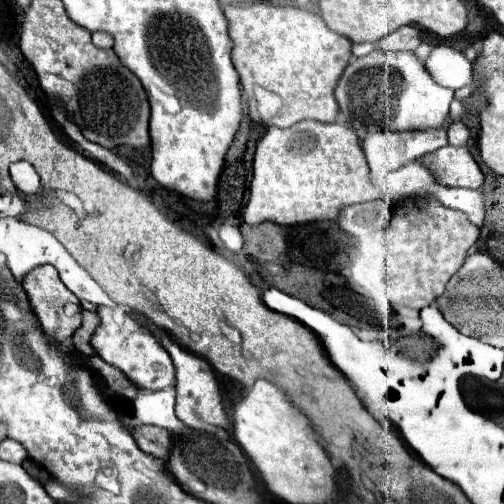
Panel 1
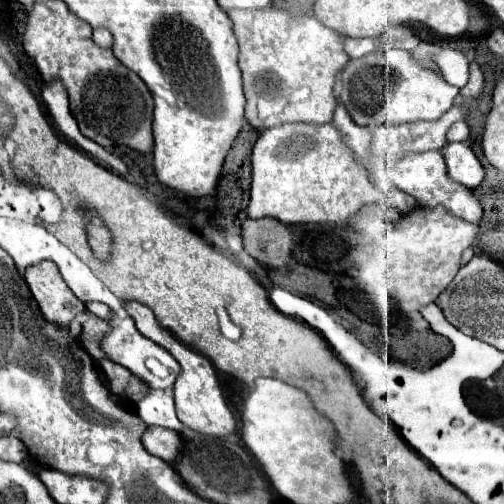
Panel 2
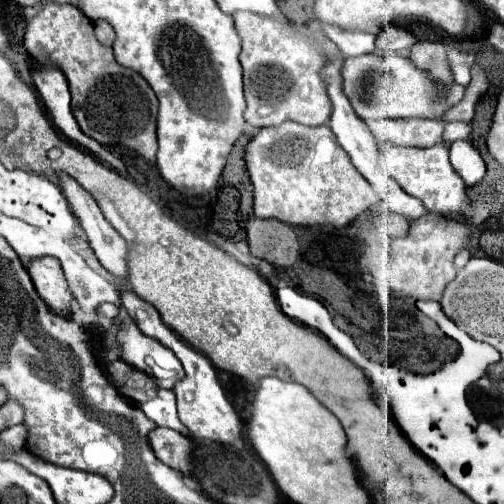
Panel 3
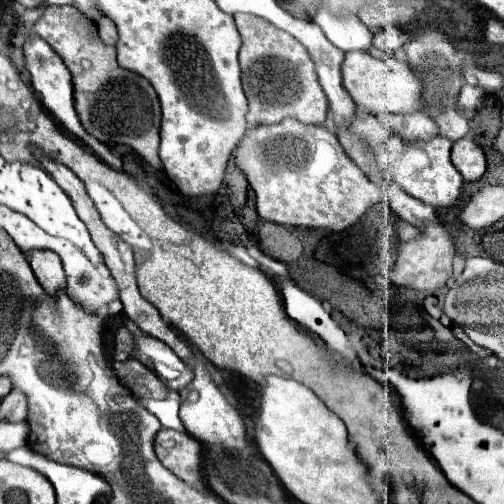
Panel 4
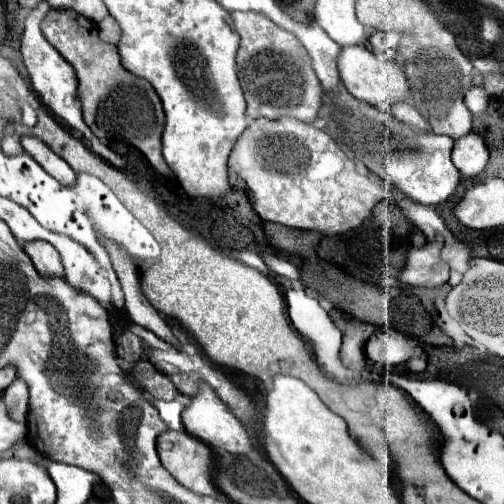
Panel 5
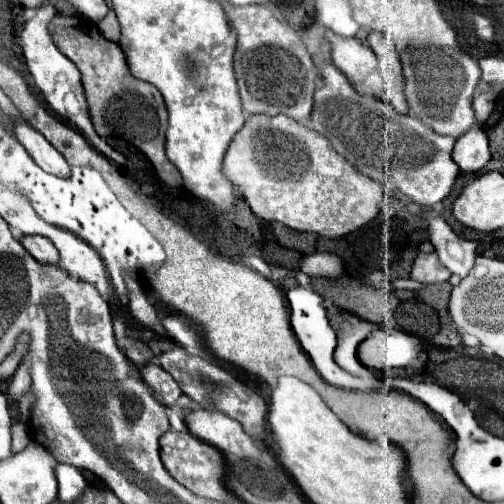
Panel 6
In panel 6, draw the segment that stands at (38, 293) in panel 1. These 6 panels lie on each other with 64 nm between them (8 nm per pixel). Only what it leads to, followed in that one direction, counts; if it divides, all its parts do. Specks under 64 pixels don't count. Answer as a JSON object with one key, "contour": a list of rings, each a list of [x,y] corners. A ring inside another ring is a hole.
{"contour":[[[24,236],[22,246],[32,254],[34,260],[38,260],[40,264],[56,264],[60,262],[58,250],[54,248],[54,244],[44,238],[44,236]]]}

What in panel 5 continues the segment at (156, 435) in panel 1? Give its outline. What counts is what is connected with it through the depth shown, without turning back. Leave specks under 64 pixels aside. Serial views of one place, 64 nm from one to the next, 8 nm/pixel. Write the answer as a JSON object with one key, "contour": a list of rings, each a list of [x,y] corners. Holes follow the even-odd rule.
{"contour":[[[164,430],[156,440],[162,466],[186,488],[222,498],[210,478],[210,448],[188,432]]]}

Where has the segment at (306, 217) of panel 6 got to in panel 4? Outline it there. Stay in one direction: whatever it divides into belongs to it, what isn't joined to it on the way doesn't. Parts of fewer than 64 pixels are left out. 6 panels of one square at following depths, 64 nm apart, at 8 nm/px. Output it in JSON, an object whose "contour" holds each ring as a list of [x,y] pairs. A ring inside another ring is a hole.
{"contour":[[[286,118],[272,126],[254,126],[236,148],[236,164],[246,174],[252,190],[256,192],[256,212],[262,220],[270,220],[284,226],[306,226],[306,228],[326,228],[342,232],[374,204],[382,200],[382,192],[372,184],[360,168],[348,158],[340,146],[336,134],[324,126],[306,126],[294,118]]]}

